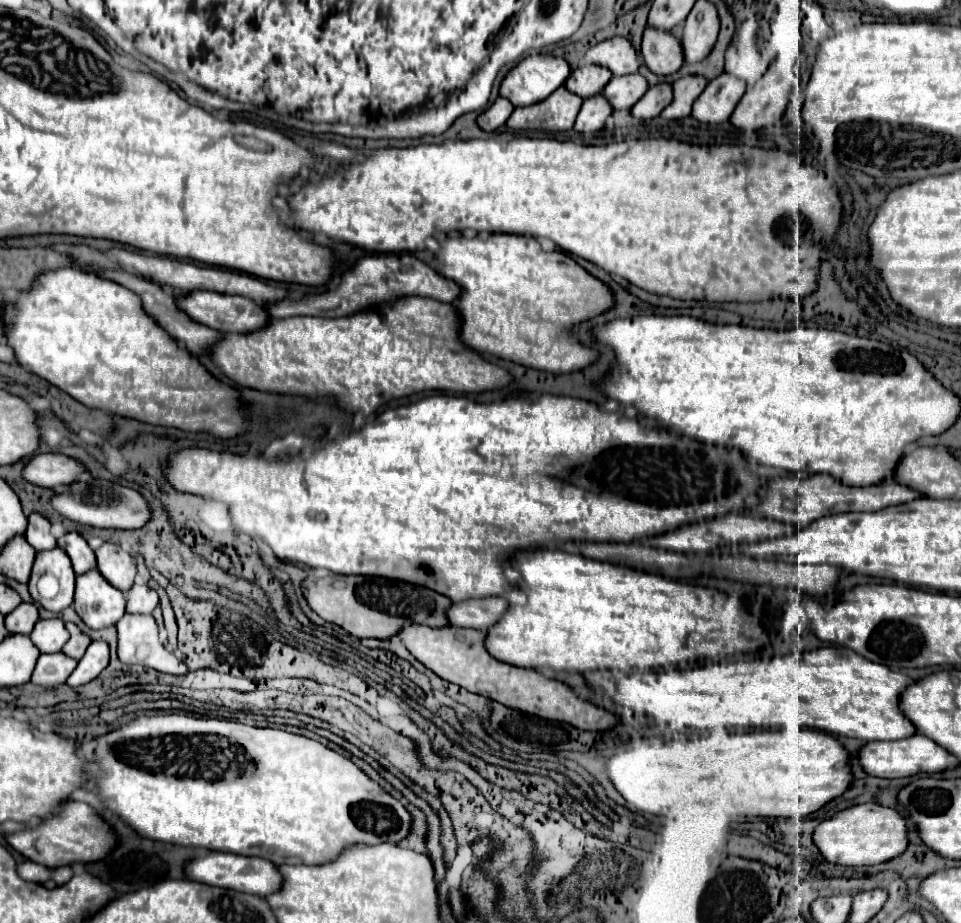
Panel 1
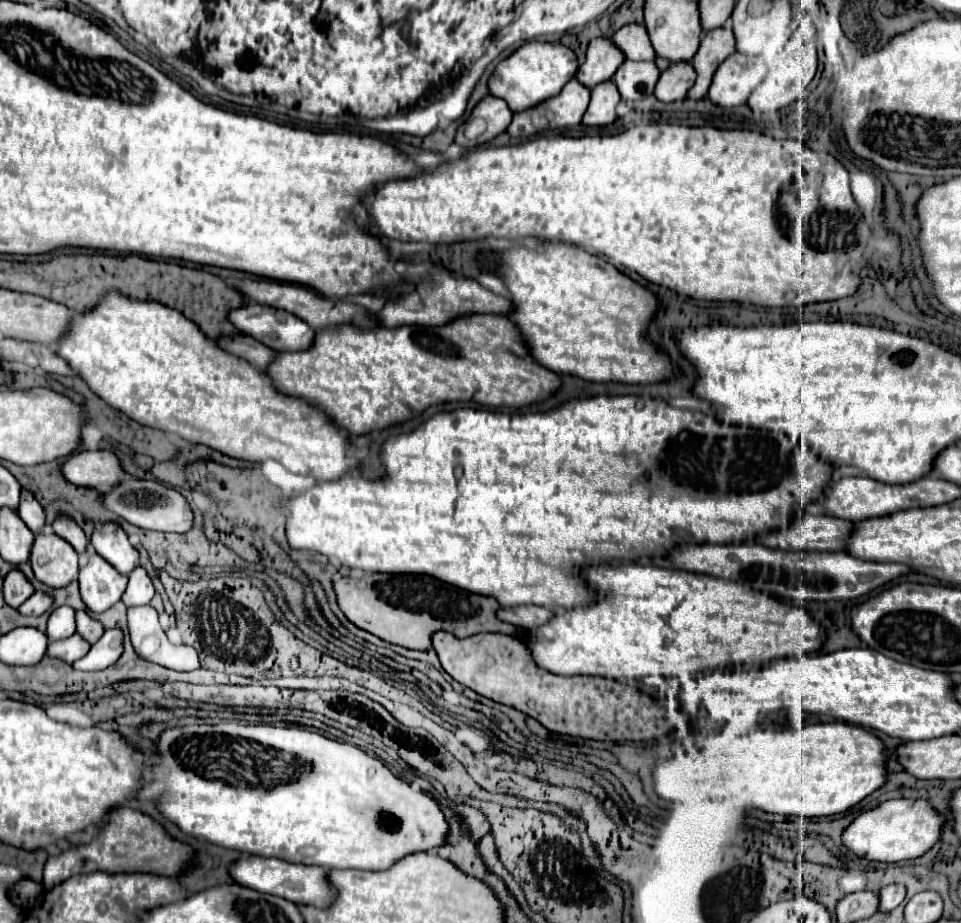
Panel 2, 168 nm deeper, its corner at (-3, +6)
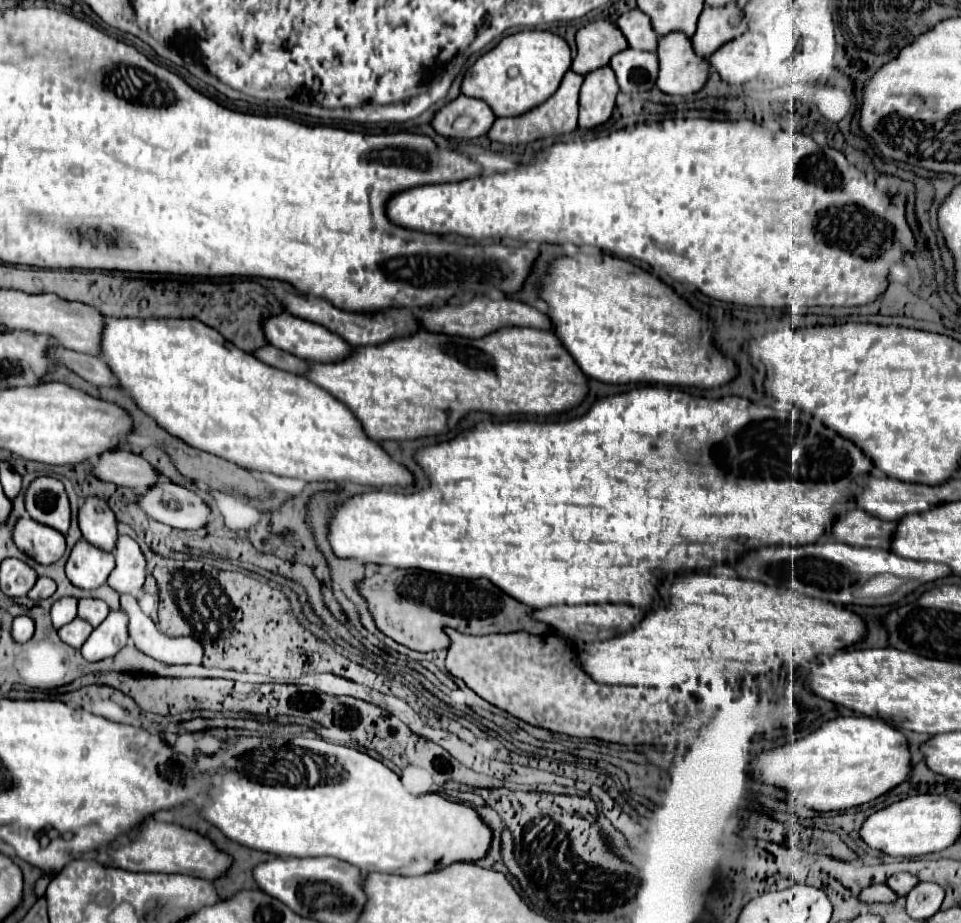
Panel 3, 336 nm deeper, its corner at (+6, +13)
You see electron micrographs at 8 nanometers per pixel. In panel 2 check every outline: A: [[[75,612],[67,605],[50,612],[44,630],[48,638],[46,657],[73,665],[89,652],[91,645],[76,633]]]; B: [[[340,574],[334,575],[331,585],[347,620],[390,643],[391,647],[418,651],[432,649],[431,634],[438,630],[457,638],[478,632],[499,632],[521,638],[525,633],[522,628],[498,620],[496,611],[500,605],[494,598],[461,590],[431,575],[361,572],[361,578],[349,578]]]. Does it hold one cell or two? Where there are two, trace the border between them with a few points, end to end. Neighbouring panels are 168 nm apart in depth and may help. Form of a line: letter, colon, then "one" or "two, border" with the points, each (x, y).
A: two, border (75, 633), (69, 637), (48, 641)
B: one

